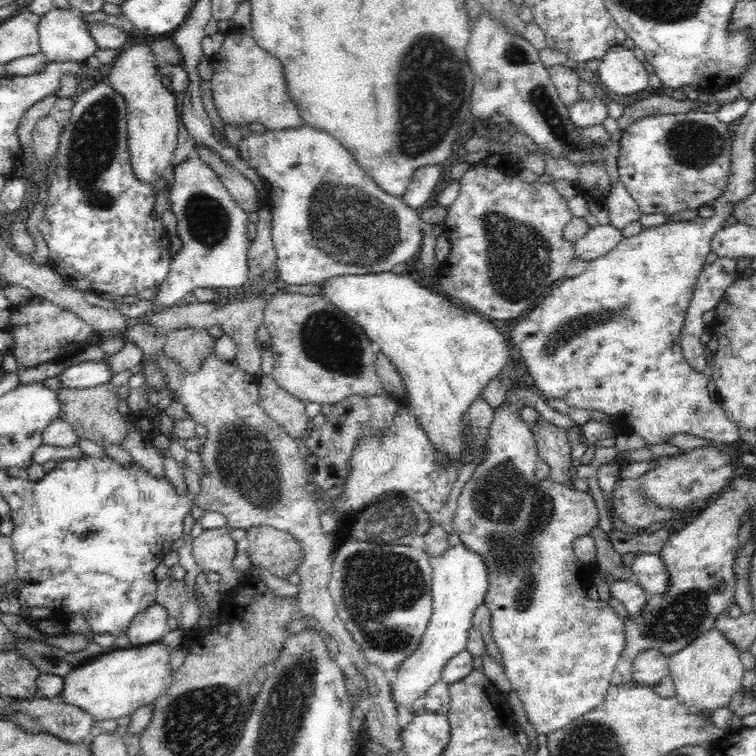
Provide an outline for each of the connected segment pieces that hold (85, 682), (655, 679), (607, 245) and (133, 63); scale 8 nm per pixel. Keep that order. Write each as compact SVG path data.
M161 641L105 650L102 655L89 659L64 675L63 687L58 695L62 702L90 713L94 721L130 716L140 706L153 704L172 684L174 670L169 663L170 652L172 649L166 649Z
M642 650L632 664L635 684L654 686L669 674L669 655L657 650Z
M598 224L590 227L588 232L575 242L575 258L594 260L604 256L622 240L621 230L612 225Z
M131 45L119 52L111 65L109 85L126 101L128 154L133 173L140 182L153 184L170 166L178 145L179 95L162 85L156 55L148 45Z

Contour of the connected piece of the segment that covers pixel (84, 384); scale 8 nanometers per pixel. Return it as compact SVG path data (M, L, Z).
M107 356L99 361L88 360L80 364L67 365L57 376L60 388L92 388L110 382L112 376L107 366Z

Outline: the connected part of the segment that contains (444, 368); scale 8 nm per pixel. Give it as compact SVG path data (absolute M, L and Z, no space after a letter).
M392 272L381 273L381 274L362 274L362 275L348 275L348 276L336 276L336 278L328 278L324 280L320 290L320 295L328 299L330 303L336 305L341 311L352 317L362 329L364 333L368 335L368 338L375 342L379 347L379 350L384 353L390 360L391 363L397 368L398 372L402 375L406 394L409 397L409 406L411 407L411 413L417 418L420 428L427 434L427 440L429 440L437 453L446 460L453 460L453 462L461 462L464 464L466 455L464 455L464 442L468 440L468 435L464 433L464 416L467 415L467 410L470 408L470 404L481 396L482 389L490 382L497 378L498 374L501 373L503 366L506 366L506 362L510 360L510 342L506 340L506 336L490 322L488 318L481 317L479 314L469 311L460 304L455 304L452 300L449 300L447 296L438 294L437 292L428 290L424 284L414 282L410 276L406 274L393 274Z

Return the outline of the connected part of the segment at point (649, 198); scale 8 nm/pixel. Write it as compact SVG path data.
M690 111L684 114L655 114L645 116L641 120L634 122L626 131L623 132L619 144L619 156L617 158L617 166L619 172L619 180L625 186L627 193L637 202L640 211L644 214L674 214L681 210L694 210L700 206L709 205L716 200L718 196L722 196L724 188L728 186L728 176L730 176L730 168L732 168L732 144L733 133L728 129L728 125L723 124L718 119L716 113L704 111Z

